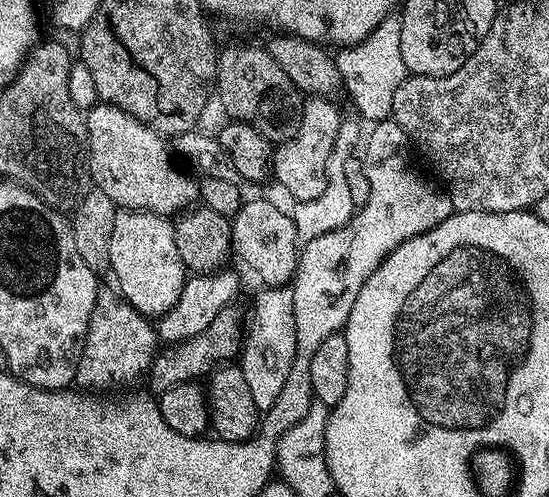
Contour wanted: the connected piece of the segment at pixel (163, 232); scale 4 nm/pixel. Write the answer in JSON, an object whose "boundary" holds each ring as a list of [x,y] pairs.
{"boundary":[[[121,209],[114,220],[114,232],[110,232],[110,274],[116,277],[118,293],[139,314],[152,320],[178,304],[186,281],[178,244],[174,244],[175,231],[175,225],[165,215]]]}

